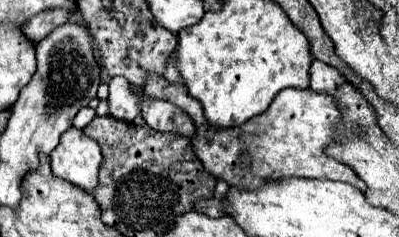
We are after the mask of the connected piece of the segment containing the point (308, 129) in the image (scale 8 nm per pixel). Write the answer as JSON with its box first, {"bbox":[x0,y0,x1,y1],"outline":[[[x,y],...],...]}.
{"bbox":[144,73,366,191],"outline":[[[148,73],[144,93],[170,101],[190,115],[196,127],[196,133],[190,139],[192,151],[202,161],[204,169],[208,169],[208,173],[224,179],[228,185],[252,189],[260,183],[276,181],[280,177],[308,177],[344,181],[360,191],[366,191],[364,181],[360,181],[360,177],[350,167],[324,155],[326,145],[332,141],[332,129],[340,123],[340,109],[330,95],[310,89],[284,89],[274,97],[272,105],[264,113],[248,119],[244,125],[220,129],[208,125],[200,103],[188,95],[184,83],[168,83],[164,77]]]}

